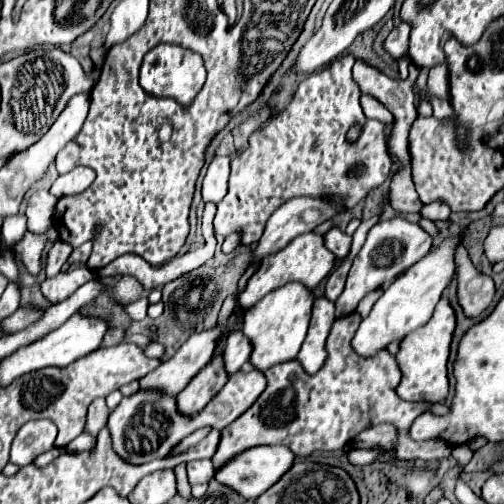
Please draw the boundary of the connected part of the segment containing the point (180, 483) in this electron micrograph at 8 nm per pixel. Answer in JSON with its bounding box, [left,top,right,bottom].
[175,465,191,499]

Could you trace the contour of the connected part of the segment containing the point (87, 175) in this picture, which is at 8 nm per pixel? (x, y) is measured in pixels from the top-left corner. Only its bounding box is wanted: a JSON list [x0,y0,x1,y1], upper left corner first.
[49,167,95,197]

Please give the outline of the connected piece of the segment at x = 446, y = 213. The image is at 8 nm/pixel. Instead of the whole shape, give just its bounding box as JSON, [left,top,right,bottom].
[420,200,451,221]

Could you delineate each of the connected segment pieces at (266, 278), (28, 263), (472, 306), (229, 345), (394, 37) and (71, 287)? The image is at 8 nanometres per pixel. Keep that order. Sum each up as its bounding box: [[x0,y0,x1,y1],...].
[[239,233,335,309],[11,227,59,277],[457,245,493,317],[223,331,253,375],[385,21,411,59],[41,265,96,303]]

